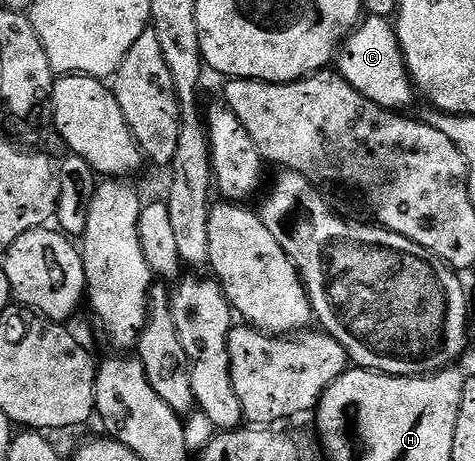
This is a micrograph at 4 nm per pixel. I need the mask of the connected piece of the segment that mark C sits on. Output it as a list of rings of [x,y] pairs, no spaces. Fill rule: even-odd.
[[[367,16],[342,42],[336,58],[336,72],[360,95],[391,111],[406,111],[416,98],[414,82],[406,69],[406,56],[398,46],[398,30],[389,17]]]

